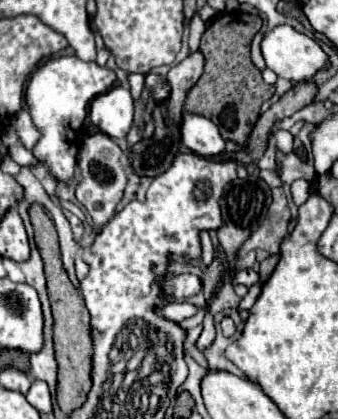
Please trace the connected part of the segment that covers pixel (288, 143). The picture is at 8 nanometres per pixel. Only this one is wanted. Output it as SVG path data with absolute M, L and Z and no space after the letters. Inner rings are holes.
M275 130L275 140L277 140L277 148L283 152L283 154L291 154L293 152L293 136L291 132L285 132L285 130Z

